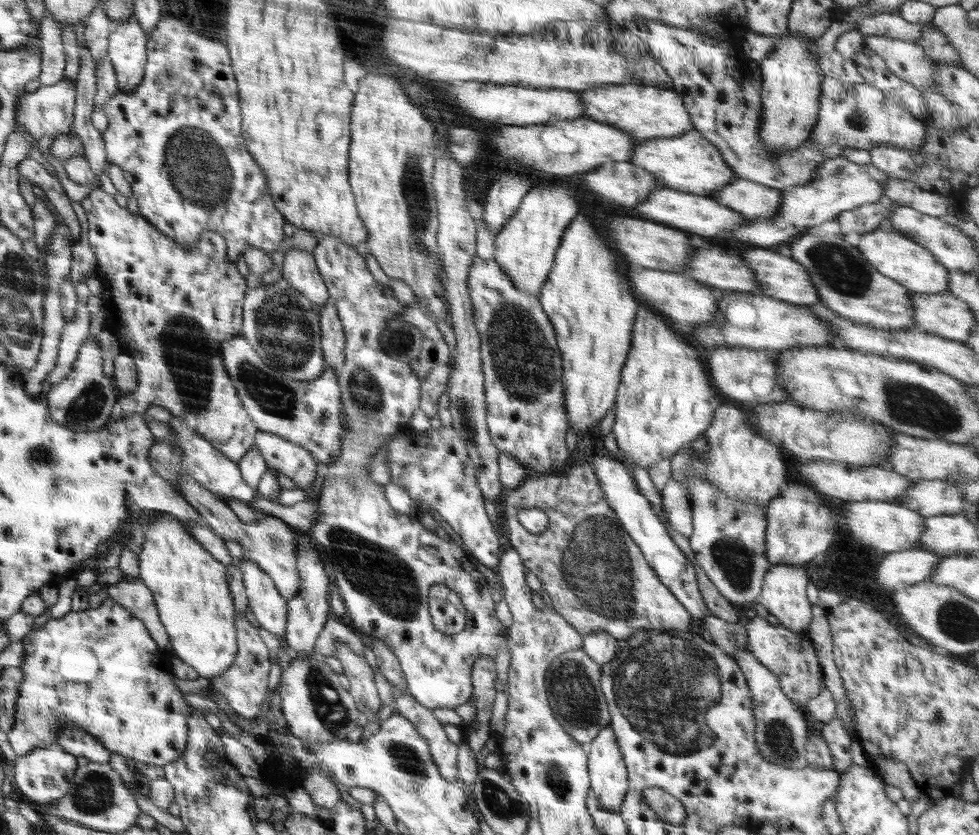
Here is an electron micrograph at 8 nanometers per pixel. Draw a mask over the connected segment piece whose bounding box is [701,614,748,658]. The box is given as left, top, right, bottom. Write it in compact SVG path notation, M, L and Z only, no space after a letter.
M710 614L704 617L701 624L708 630L708 634L712 636L716 645L732 658L736 658L738 649L748 646L746 625L740 621L729 623Z

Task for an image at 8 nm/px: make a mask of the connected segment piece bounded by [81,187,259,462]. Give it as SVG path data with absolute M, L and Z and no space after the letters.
M93 189L81 200L88 219L88 243L94 252L98 269L97 277L112 288L114 312L122 318L122 326L130 334L130 342L136 352L130 356L136 363L138 387L126 396L120 396L112 406L112 412L104 425L120 419L122 415L140 413L154 404L170 411L173 418L182 420L188 428L203 436L228 460L238 462L255 444L256 427L248 411L242 406L235 384L232 383L224 359L222 342L241 334L243 322L243 299L247 281L239 274L227 255L224 238L216 232L204 230L193 248L185 249L172 238L167 238L141 213L132 214L118 206L116 200L104 192Z

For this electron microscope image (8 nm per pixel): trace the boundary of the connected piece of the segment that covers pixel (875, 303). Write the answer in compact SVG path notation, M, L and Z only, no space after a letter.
M798 235L788 243L792 259L807 269L821 303L849 321L882 330L914 327L913 296L899 282L877 272L865 259L856 243L840 236Z

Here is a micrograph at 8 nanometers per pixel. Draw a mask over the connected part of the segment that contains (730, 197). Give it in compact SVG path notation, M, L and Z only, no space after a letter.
M740 177L709 196L751 220L772 220L774 216L778 216L782 202L782 191Z

